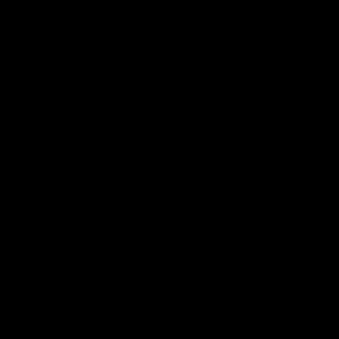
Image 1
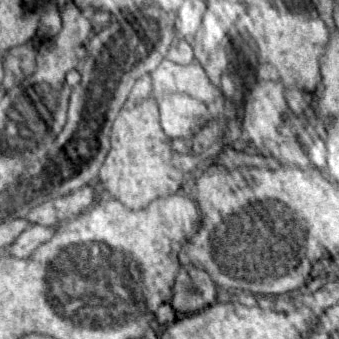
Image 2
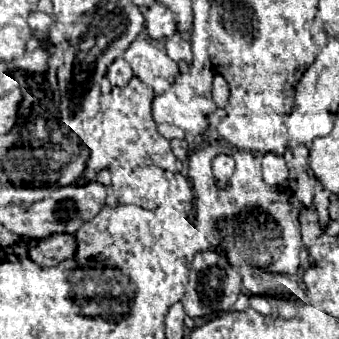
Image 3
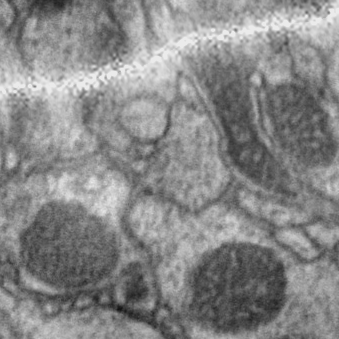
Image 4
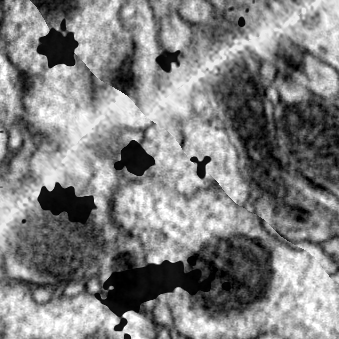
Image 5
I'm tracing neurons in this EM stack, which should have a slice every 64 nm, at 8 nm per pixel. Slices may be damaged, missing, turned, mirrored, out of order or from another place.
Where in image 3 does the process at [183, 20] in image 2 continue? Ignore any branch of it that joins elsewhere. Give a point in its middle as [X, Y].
[162, 24]

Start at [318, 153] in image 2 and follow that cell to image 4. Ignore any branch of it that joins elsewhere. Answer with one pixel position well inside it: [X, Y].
[11, 158]

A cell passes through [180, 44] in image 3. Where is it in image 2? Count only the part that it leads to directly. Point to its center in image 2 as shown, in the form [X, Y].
[181, 53]

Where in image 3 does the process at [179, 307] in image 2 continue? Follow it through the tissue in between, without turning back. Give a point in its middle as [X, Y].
[213, 287]

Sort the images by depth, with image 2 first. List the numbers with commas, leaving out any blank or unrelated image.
2, 4, 5, 3

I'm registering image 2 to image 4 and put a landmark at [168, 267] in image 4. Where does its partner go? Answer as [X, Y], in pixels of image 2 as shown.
[160, 264]

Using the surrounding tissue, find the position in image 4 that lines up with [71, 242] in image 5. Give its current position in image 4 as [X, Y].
[81, 252]

